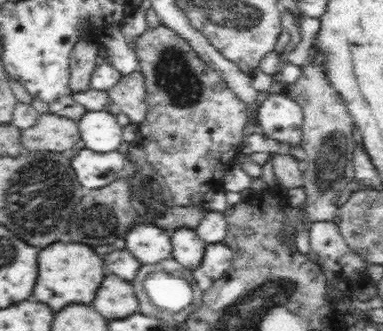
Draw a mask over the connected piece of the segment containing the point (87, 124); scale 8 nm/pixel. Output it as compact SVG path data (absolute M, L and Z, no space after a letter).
M87 111L77 124L85 147L93 151L113 152L124 141L124 127L108 111Z

